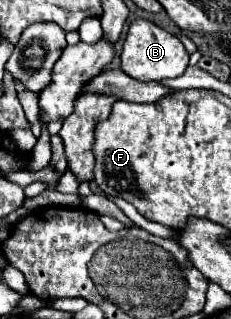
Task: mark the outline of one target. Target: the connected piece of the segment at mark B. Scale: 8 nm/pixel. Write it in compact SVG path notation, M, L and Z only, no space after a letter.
M136 19L128 29L128 37L120 53L120 69L128 77L134 77L138 81L162 81L170 77L180 77L188 67L188 59L190 55L186 53L178 37L166 33L146 19Z

